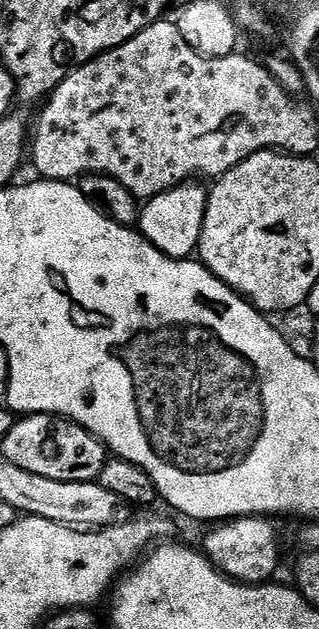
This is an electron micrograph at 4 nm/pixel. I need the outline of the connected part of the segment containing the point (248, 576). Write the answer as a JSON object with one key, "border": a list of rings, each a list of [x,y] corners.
{"border":[[[237,517],[217,524],[204,537],[202,552],[220,573],[242,585],[271,582],[275,568],[281,565],[280,545],[276,542],[275,520],[266,517]]]}

